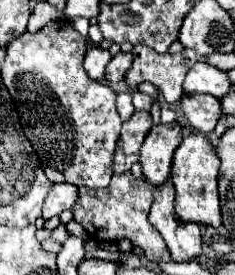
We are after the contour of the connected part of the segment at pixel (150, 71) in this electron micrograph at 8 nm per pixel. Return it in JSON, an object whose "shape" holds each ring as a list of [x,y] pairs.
{"shape":[[[135,45],[133,49],[133,67],[125,75],[125,83],[129,87],[137,87],[143,81],[153,83],[163,99],[169,105],[175,105],[185,95],[183,91],[183,79],[185,73],[197,63],[197,55],[189,51],[181,53],[157,53],[149,49],[147,45]]]}

